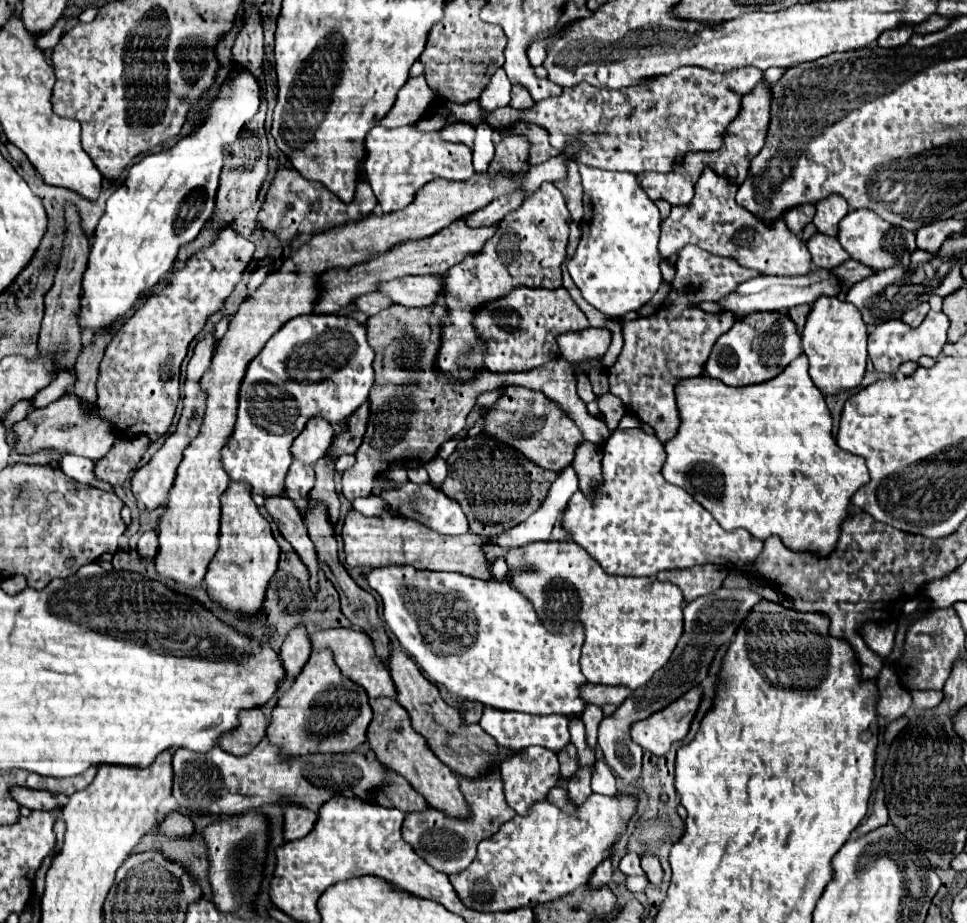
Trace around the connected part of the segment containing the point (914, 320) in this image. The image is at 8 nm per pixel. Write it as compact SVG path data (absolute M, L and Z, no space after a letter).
M924 302L924 304L916 306L914 310L904 312L904 314L902 314L902 320L904 320L906 324L910 324L910 326L920 326L920 324L922 324L922 320L924 320L924 316L928 314L928 310L930 310L930 304L928 304L928 302Z

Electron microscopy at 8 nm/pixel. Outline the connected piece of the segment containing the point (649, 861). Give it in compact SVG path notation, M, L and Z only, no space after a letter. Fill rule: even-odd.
M644 854L642 856L642 868L650 880L650 884L654 886L660 886L662 880L664 880L664 870L660 866L660 860L654 856L654 854Z

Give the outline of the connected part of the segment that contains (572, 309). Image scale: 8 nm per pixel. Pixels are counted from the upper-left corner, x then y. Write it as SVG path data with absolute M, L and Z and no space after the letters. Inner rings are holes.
M516 286L512 294L506 298L498 298L490 304L490 310L484 306L484 310L476 310L476 318L472 318L472 324L476 326L476 334L480 334L480 340L486 344L484 352L484 364L492 372L520 372L520 370L532 370L542 364L546 364L552 358L558 358L558 344L556 336L570 330L582 330L588 324L588 318L584 312L576 306L576 302L570 298L566 288L560 290L532 290L528 286Z

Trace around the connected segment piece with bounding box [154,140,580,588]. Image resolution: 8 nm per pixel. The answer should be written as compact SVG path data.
M572 140L564 150L536 166L528 166L528 172L516 174L516 178L488 178L488 174L474 174L468 182L456 182L446 178L434 178L424 184L416 198L404 208L390 214L370 214L358 224L346 224L328 232L316 234L306 242L286 266L274 270L266 282L248 296L238 312L230 320L230 328L218 342L212 366L202 378L202 388L208 392L206 414L196 438L184 450L184 458L178 466L174 488L170 490L168 502L162 516L158 518L158 556L154 560L156 572L168 580L182 582L188 588L202 584L206 568L218 550L220 532L220 494L228 488L228 476L220 464L220 448L232 434L238 406L238 386L244 378L248 362L264 348L264 344L294 316L308 314L316 306L316 294L320 294L320 274L330 268L352 268L354 264L366 262L378 252L386 252L394 244L404 240L420 240L436 234L454 220L460 220L484 206L488 206L500 194L512 194L520 190L524 196L534 194L542 182L558 182L566 178L566 162L574 160L574 152L580 142Z

